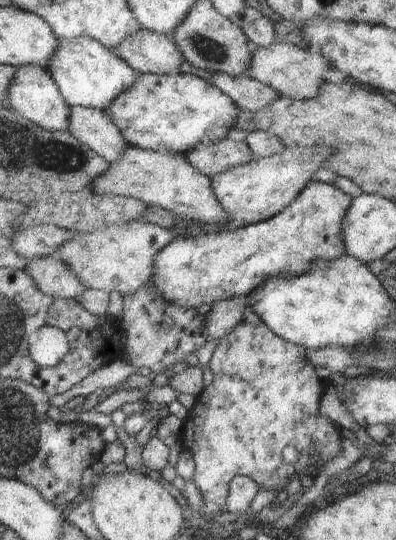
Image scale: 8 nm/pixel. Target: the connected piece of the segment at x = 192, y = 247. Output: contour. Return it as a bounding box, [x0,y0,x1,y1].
[151,180,352,309]

